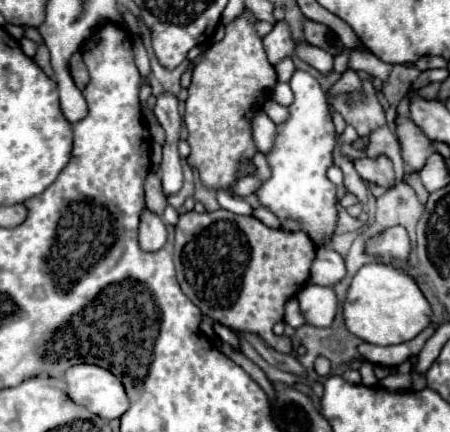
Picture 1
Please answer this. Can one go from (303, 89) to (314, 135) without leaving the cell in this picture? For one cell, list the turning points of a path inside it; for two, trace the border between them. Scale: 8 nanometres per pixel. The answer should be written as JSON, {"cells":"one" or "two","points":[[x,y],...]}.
{"cells":"one","points":[[301,100]]}

